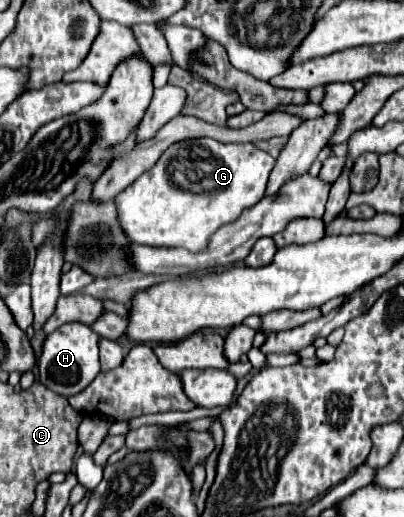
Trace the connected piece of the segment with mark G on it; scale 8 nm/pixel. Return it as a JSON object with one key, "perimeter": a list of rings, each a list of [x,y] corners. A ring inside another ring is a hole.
{"perimeter":[[[206,137],[174,143],[150,171],[114,197],[118,219],[128,239],[134,243],[204,251],[212,233],[222,225],[236,221],[246,207],[256,205],[264,197],[272,167],[274,157],[252,143],[220,143]],[[176,167],[186,171],[182,171],[182,175],[176,171],[176,177],[168,171]]]}

